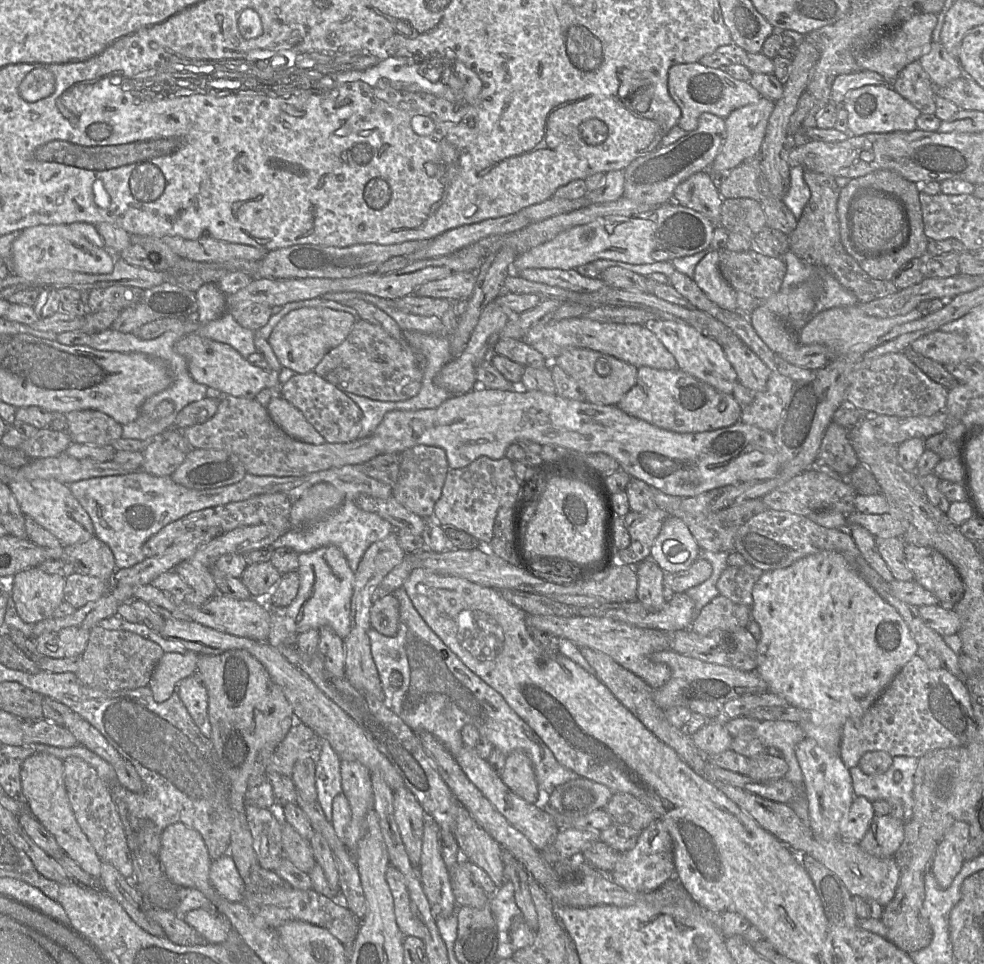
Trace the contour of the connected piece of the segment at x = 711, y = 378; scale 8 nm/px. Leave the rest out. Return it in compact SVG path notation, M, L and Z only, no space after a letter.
M655 317L645 325L674 356L680 370L709 384L720 392L732 394L733 388L738 382L737 373L727 360L723 347L718 342L680 321Z

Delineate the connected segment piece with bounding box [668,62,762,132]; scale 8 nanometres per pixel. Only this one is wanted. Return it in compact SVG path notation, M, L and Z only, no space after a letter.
M699 62L675 64L668 71L668 92L681 110L677 126L686 132L698 126L703 113L726 119L729 114L743 106L757 103L762 96L748 81L733 78L721 68L711 68Z

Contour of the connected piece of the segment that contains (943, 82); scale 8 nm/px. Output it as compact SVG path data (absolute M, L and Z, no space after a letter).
M932 42L919 62L936 87L946 86L964 75L958 59L950 55L942 43Z

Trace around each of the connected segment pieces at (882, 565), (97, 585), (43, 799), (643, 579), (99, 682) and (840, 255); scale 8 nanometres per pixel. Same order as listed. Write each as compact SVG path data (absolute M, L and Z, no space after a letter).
M849 524L848 532L867 563L885 582L890 583L893 581L893 575L877 550L876 538L868 530L858 524Z
M74 572L65 579L64 601L79 609L103 596L107 581L98 577Z
M38 751L24 760L21 766L21 797L29 811L55 838L62 851L84 871L99 877L103 861L80 828L70 806L63 776L63 761Z
M651 557L634 567L638 576L637 599L651 612L662 610L667 603L663 595L664 571Z
M95 626L90 630L87 646L80 656L80 665L75 675L84 686L90 688L106 691L137 689L149 684L164 653L159 644L134 632Z
M804 170L803 179L809 187L810 199L800 218L797 219L796 228L788 235L790 251L802 261L828 270L844 288L857 297L859 303L867 303L896 293L898 288L892 280L878 280L871 277L843 247L837 215L837 202L841 188L835 178Z

